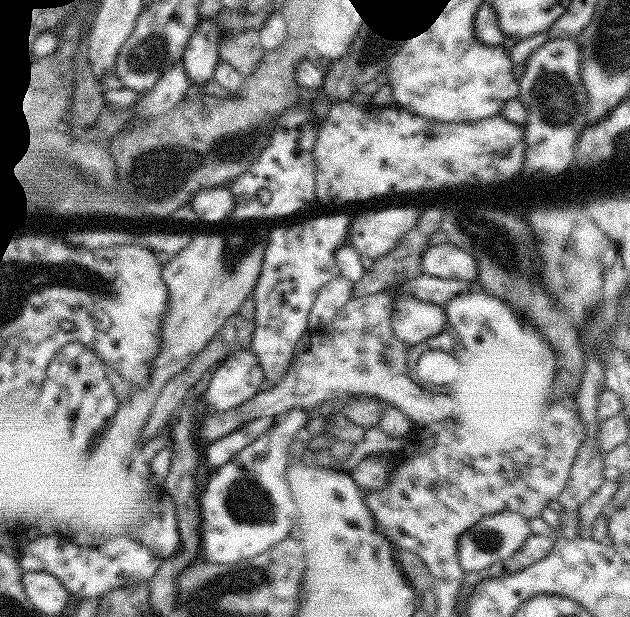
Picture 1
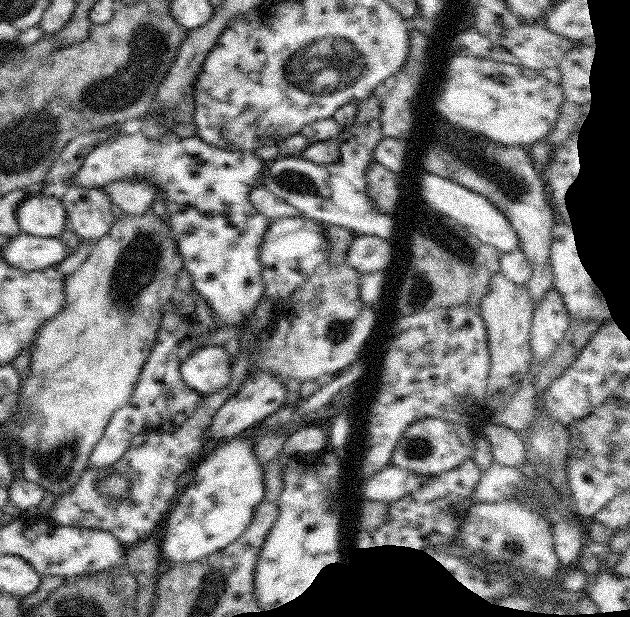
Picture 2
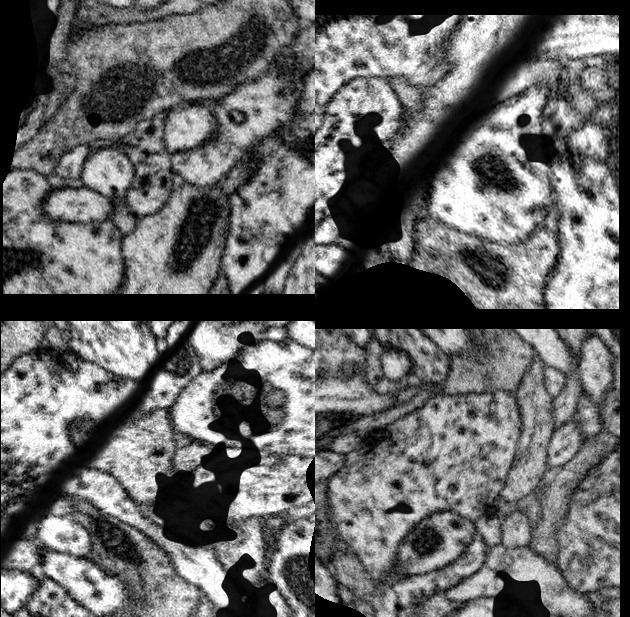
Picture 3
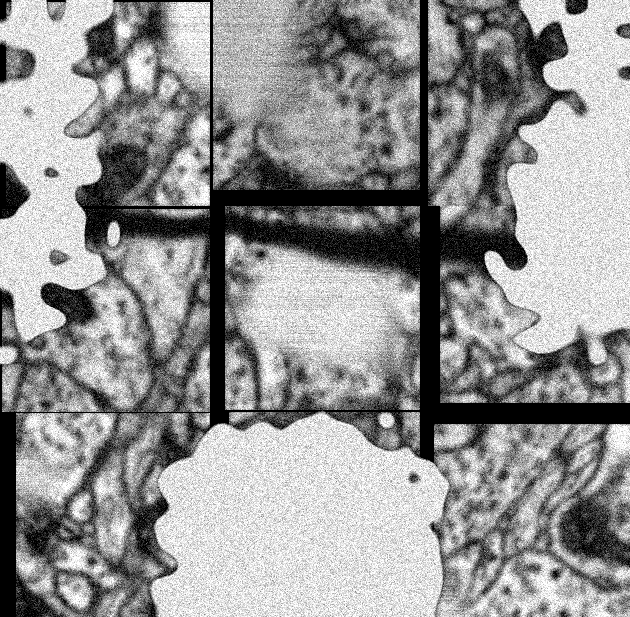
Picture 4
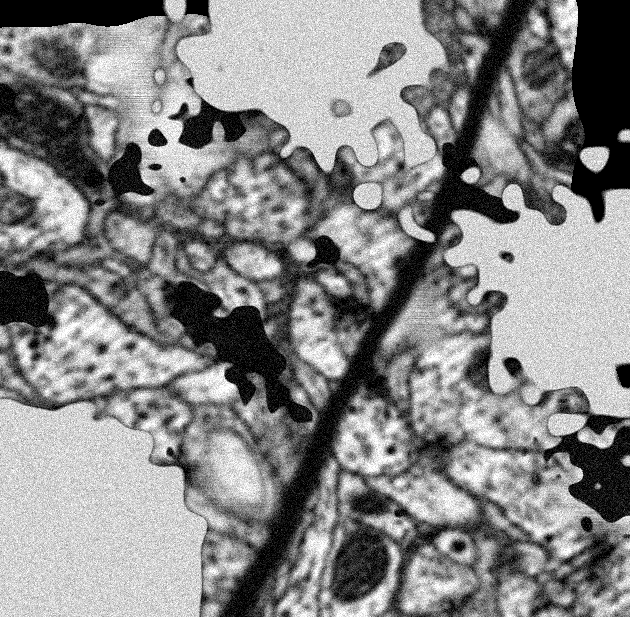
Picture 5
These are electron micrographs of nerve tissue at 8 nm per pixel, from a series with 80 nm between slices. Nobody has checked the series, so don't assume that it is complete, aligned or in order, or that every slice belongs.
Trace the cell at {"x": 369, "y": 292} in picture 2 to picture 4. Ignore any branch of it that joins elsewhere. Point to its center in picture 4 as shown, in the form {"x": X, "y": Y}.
{"x": 410, "y": 304}

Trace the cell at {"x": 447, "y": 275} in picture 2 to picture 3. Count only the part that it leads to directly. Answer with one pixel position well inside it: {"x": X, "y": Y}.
{"x": 116, "y": 546}

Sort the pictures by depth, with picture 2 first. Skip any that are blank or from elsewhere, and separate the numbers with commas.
2, 3, 1, 4, 5

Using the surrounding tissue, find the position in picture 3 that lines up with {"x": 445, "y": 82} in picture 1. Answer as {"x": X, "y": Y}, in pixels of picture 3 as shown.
{"x": 111, "y": 337}

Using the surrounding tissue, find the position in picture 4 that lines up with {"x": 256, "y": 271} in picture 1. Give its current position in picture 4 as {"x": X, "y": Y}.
{"x": 200, "y": 251}

